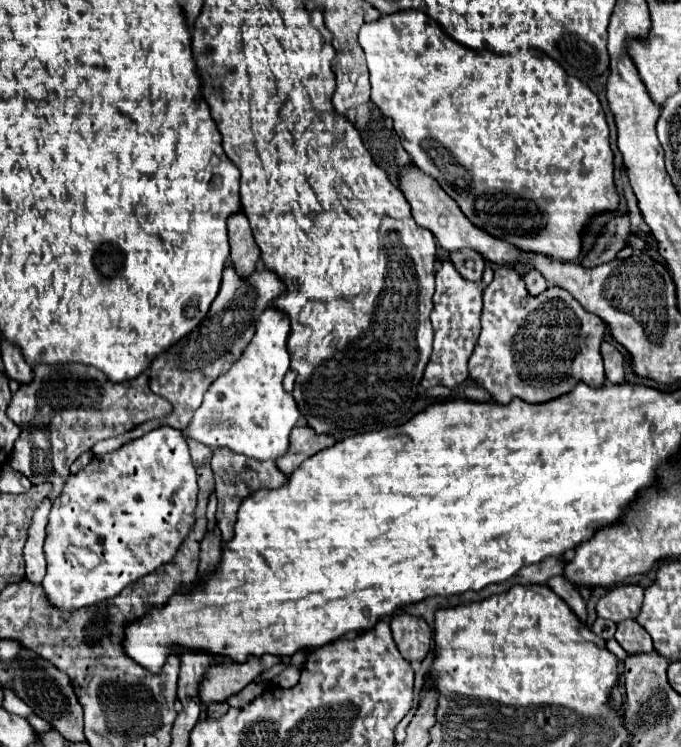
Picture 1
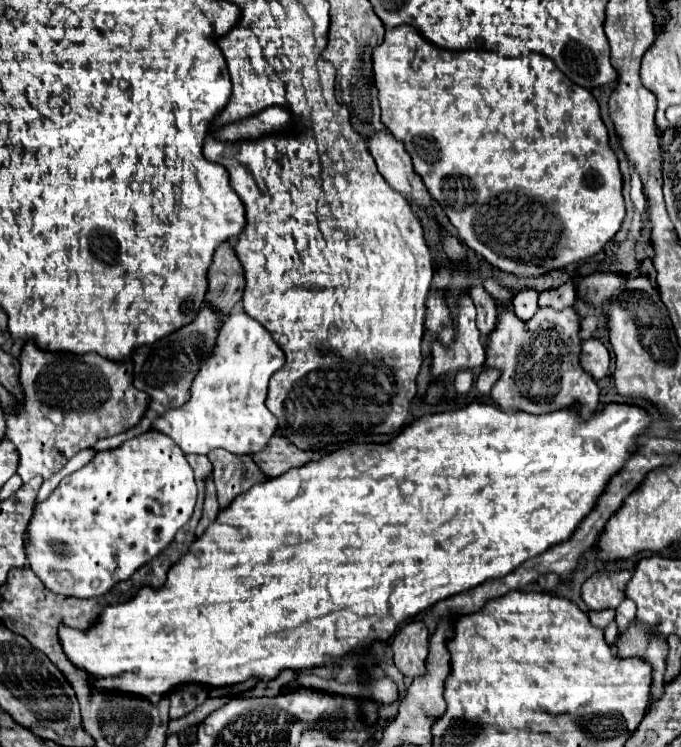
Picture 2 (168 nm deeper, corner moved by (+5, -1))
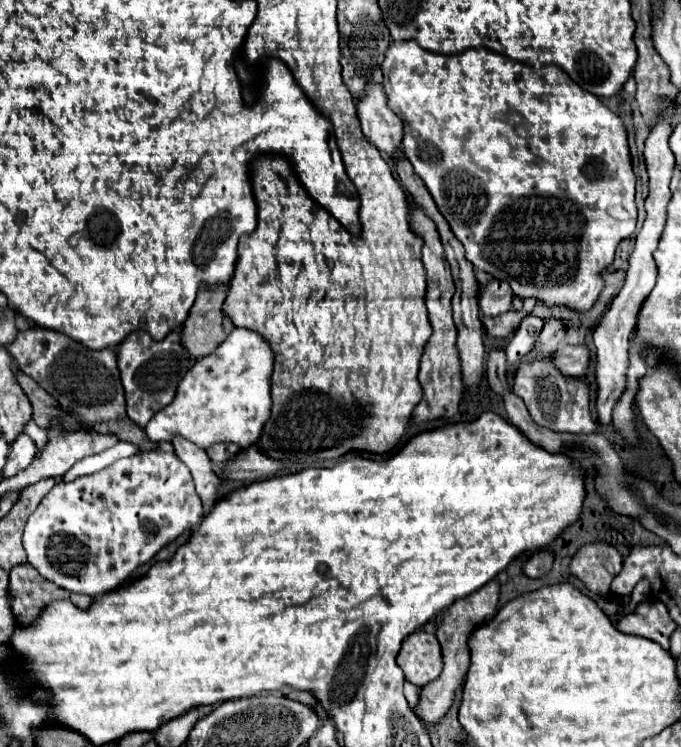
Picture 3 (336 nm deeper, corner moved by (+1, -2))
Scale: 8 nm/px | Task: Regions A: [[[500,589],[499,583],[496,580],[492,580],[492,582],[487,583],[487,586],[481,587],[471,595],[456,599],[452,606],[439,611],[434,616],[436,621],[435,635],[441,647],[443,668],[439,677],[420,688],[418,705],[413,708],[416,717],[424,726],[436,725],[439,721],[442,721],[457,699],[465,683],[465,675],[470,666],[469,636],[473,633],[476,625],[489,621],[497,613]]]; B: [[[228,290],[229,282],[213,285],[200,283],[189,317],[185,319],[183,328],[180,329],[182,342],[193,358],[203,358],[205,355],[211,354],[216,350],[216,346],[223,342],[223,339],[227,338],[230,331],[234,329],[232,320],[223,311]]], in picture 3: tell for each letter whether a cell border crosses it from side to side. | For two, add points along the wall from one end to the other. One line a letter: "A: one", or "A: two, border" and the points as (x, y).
A: one
B: one

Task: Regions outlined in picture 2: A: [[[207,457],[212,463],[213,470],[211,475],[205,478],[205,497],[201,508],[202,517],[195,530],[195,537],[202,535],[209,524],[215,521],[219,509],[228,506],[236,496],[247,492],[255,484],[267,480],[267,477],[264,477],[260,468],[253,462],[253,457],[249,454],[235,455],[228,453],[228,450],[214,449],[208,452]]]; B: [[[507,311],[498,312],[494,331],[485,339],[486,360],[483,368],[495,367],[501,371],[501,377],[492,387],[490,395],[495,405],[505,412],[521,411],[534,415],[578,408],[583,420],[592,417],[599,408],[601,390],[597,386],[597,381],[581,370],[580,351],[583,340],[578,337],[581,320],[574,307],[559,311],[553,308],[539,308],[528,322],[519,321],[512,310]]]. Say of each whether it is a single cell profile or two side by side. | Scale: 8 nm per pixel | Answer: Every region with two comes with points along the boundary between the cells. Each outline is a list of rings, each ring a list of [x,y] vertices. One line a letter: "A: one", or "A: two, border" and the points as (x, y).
A: two, border (210, 475), (216, 491), (219, 508)
B: one

